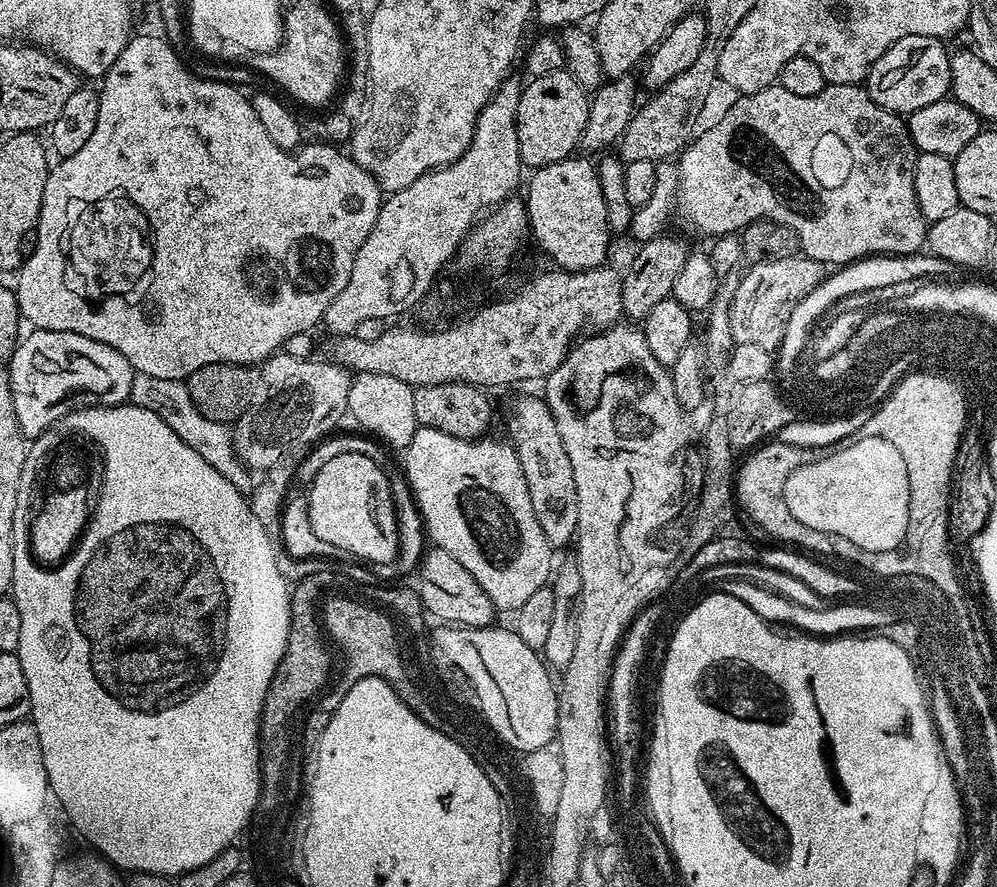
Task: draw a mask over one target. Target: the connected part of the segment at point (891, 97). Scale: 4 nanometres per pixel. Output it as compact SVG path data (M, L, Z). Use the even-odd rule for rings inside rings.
M939 36L898 38L868 71L866 87L872 101L891 112L907 114L945 99L952 91L952 58L944 44Z

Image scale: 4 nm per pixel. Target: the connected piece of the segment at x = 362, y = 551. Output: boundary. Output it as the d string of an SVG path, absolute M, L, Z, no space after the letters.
M338 454L322 466L316 475L311 477L306 491L310 499L308 512L312 514L312 529L322 542L336 548L337 553L353 552L360 560L395 561L398 554L398 522L396 521L396 500L390 490L387 471L370 459L366 454Z

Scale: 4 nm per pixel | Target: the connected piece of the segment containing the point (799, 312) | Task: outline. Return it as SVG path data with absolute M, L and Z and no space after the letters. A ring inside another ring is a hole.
M913 254L911 256L865 256L853 264L846 264L835 269L833 274L825 275L821 284L814 286L798 306L794 306L794 314L790 314L790 322L786 322L786 334L778 349L778 358L783 365L794 362L796 352L803 344L804 332L813 316L819 315L823 309L829 309L844 302L847 296L856 296L859 292L872 292L875 288L892 288L895 284L904 284L907 280L916 280L919 276L940 278L940 259L931 254Z

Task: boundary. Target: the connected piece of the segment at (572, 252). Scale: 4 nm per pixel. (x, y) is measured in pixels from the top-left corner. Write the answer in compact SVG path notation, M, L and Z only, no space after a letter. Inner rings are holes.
M573 154L568 157L567 160L559 160L554 162L550 166L542 166L535 169L531 173L532 176L527 177L526 188L528 184L528 196L526 195L526 207L528 210L528 227L530 229L531 239L536 239L536 244L553 260L557 269L565 272L581 272L582 270L590 270L591 268L601 267L605 263L604 260L608 256L608 236L610 237L610 229L608 227L608 219L606 218L606 202L602 198L602 186L600 185L600 179L596 177L596 164L593 161L579 160L579 155Z

